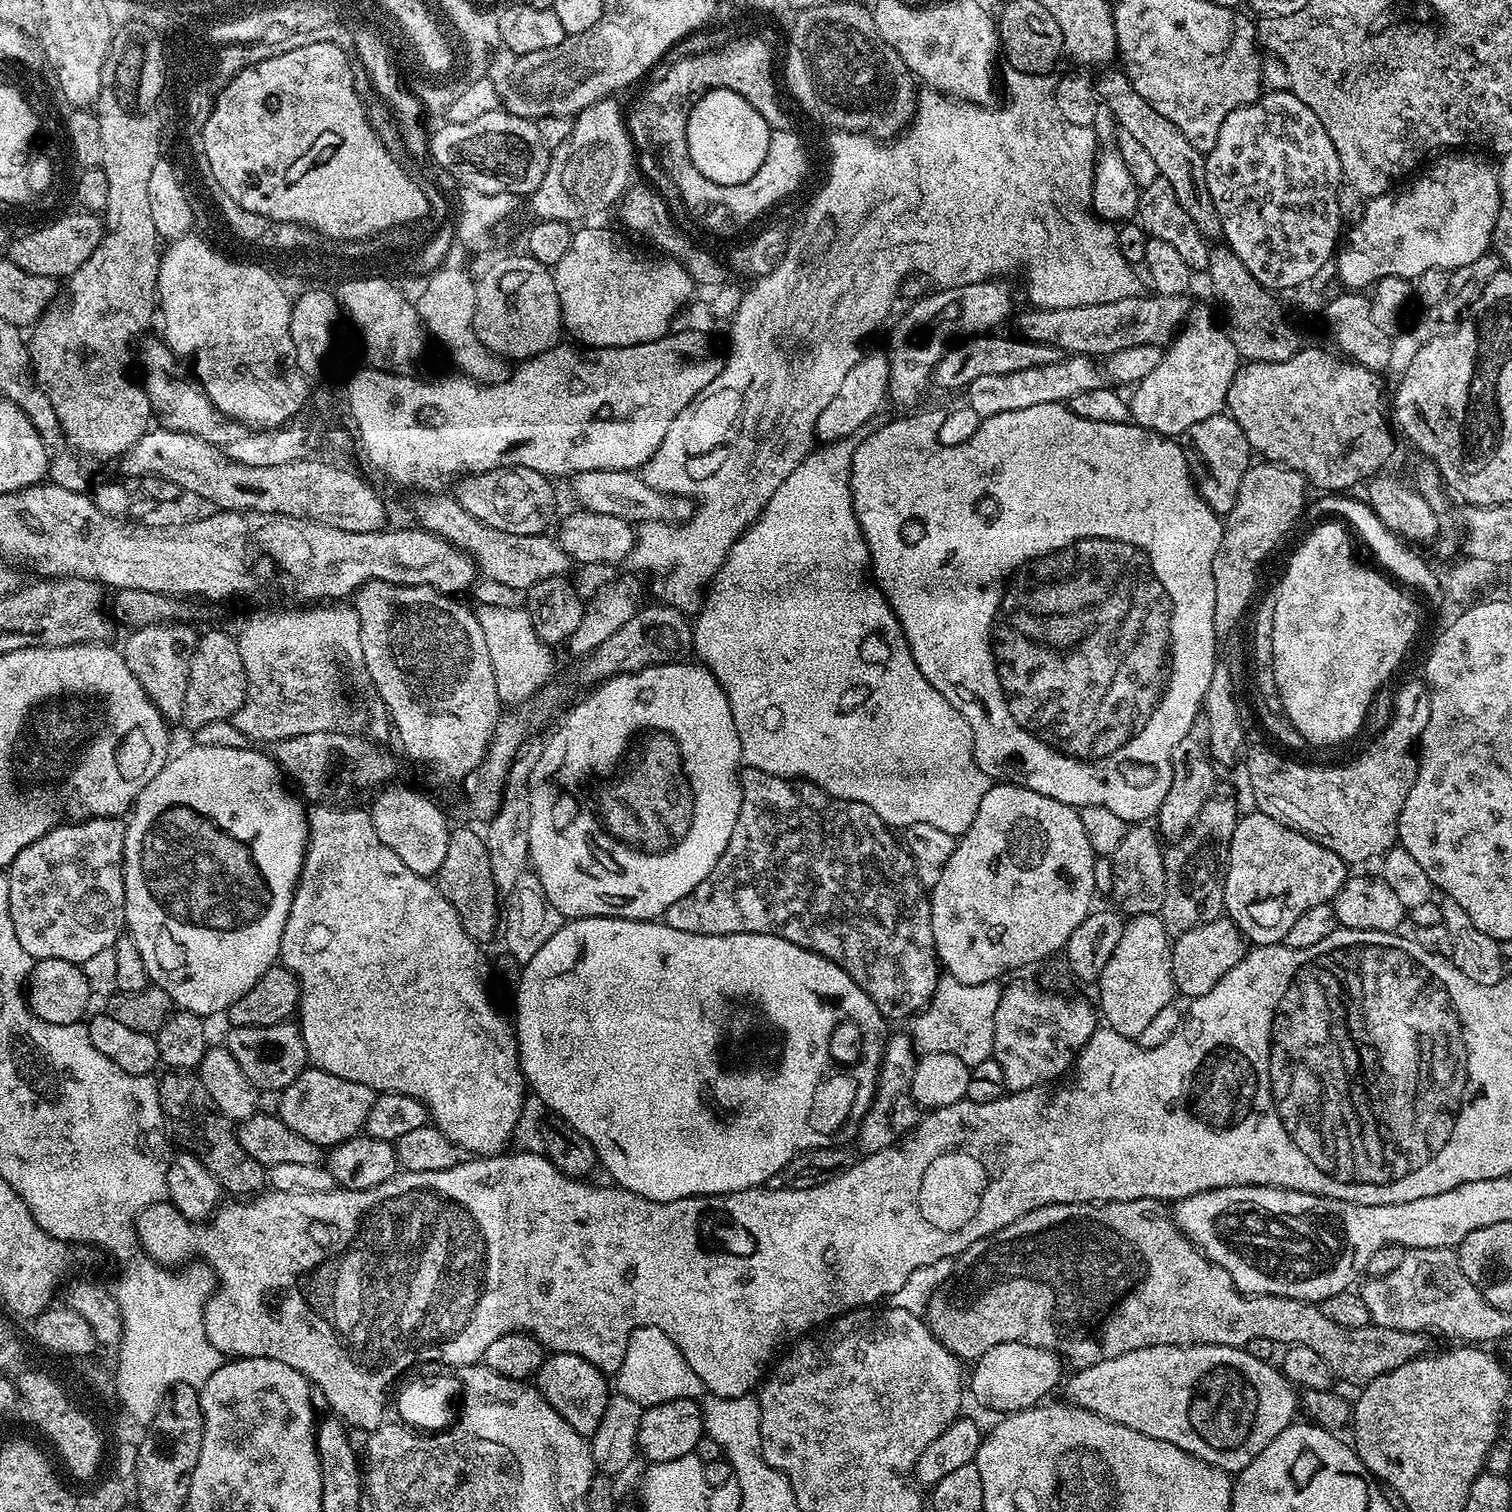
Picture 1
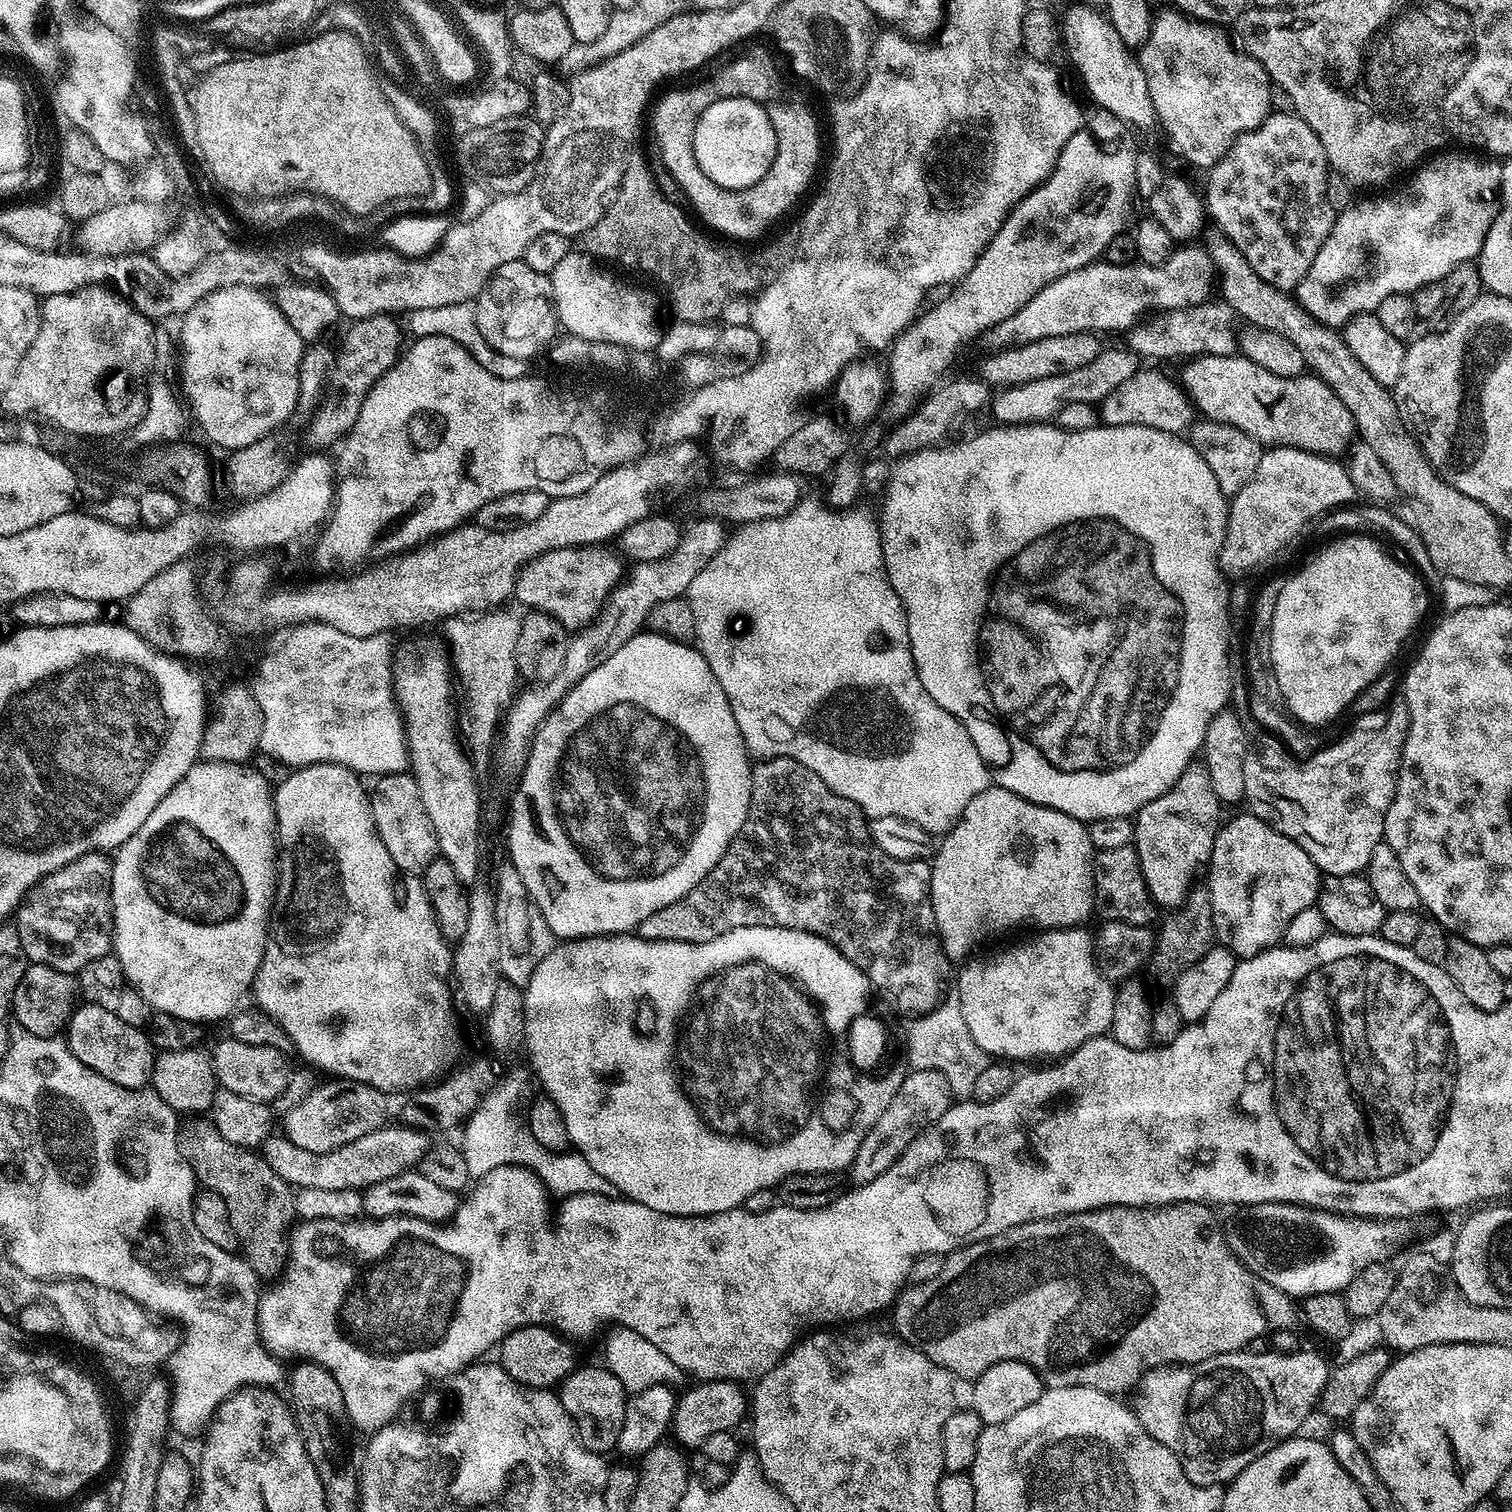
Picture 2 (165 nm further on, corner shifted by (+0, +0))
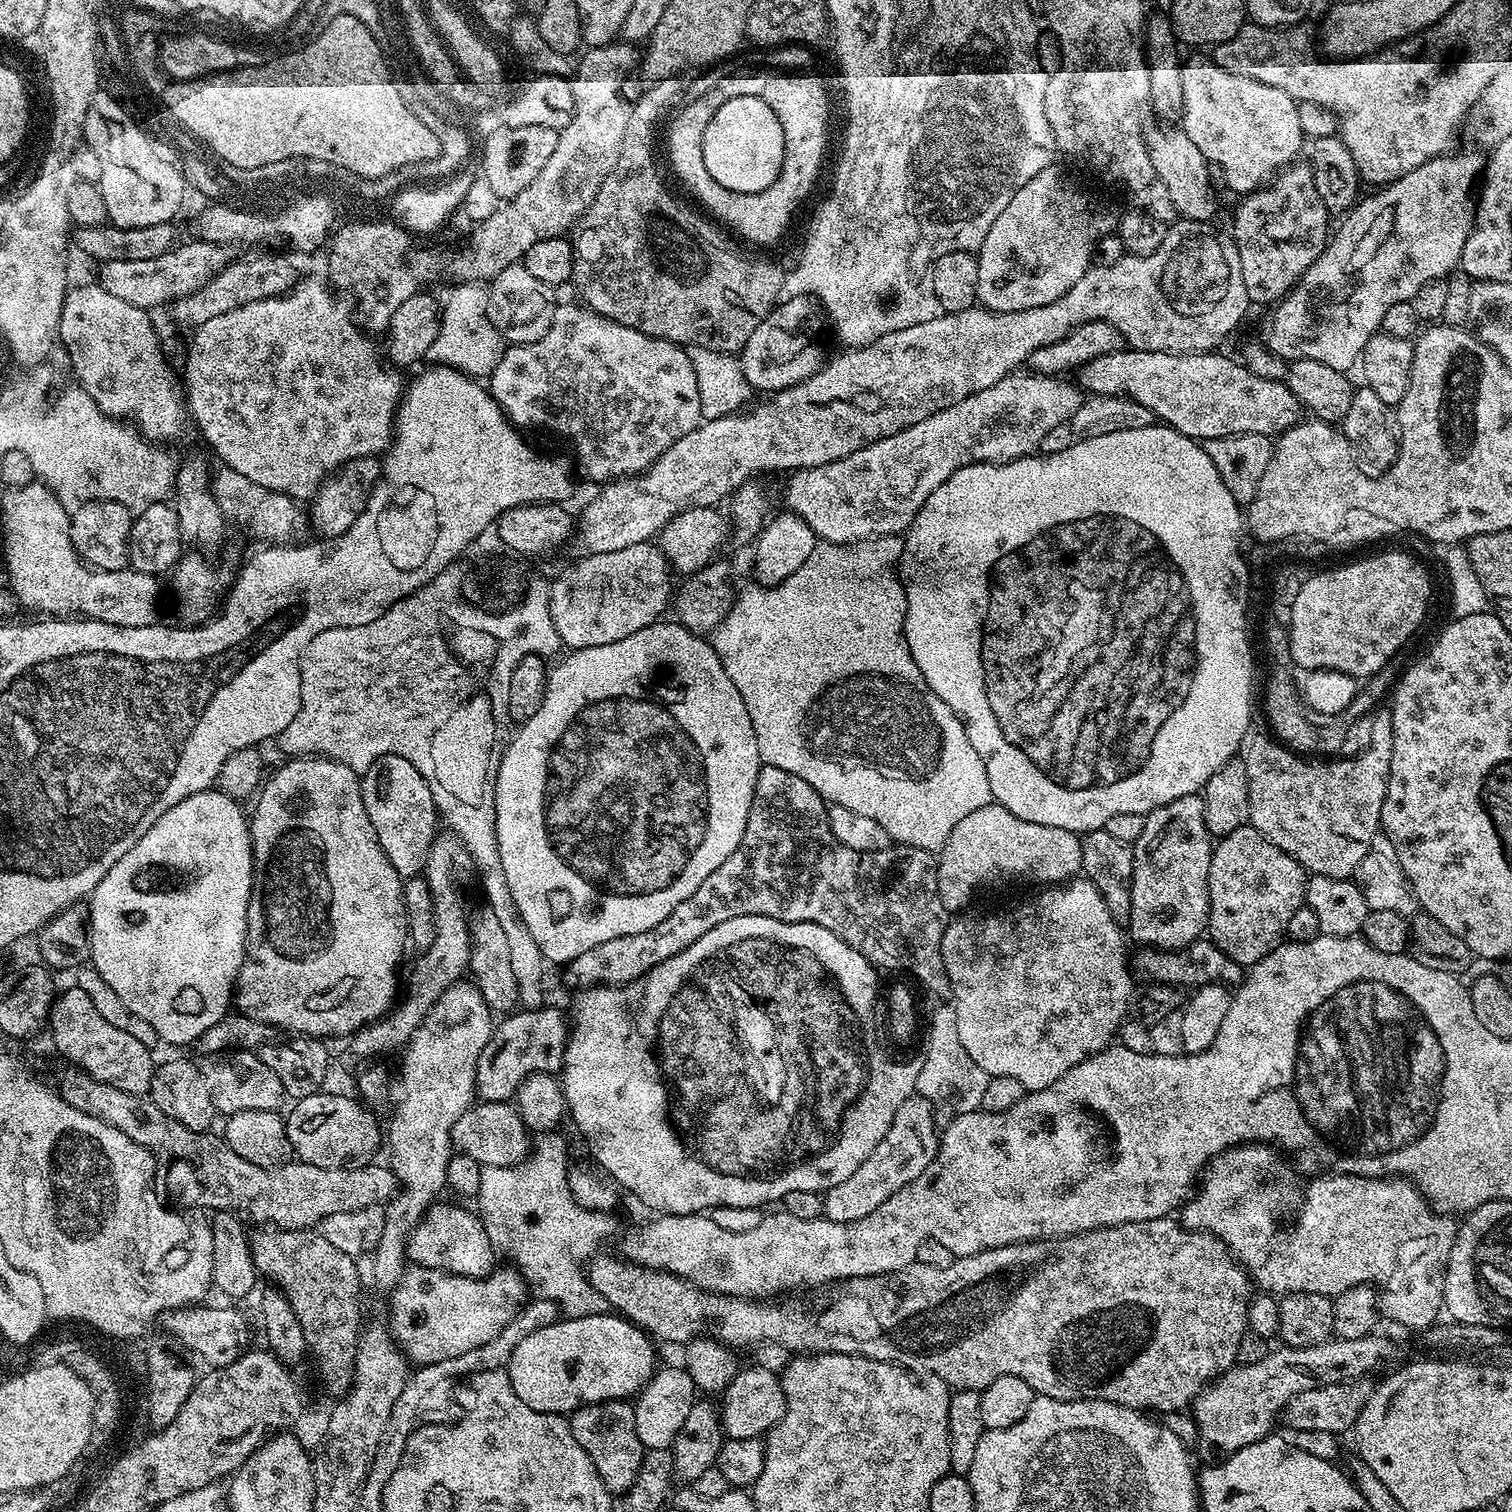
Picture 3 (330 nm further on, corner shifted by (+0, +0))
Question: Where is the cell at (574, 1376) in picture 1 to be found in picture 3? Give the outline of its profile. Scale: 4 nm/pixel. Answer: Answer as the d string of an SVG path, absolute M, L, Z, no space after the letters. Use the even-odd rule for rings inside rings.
M627 1399L603 1400L597 1404L582 1404L575 1412L571 1413L570 1423L572 1433L586 1450L590 1462L604 1479L604 1485L613 1494L623 1494L634 1486L638 1472L642 1466L645 1446L638 1438L638 1429L634 1426L634 1407Z

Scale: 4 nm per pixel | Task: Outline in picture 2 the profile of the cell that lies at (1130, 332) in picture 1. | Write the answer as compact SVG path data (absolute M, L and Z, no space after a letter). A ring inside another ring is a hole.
M1210 298L1205 304L1160 314L1138 324L1127 333L1127 347L1137 357L1149 356L1152 360L1187 362L1198 356L1234 356L1240 346L1241 324L1233 306L1224 299Z

